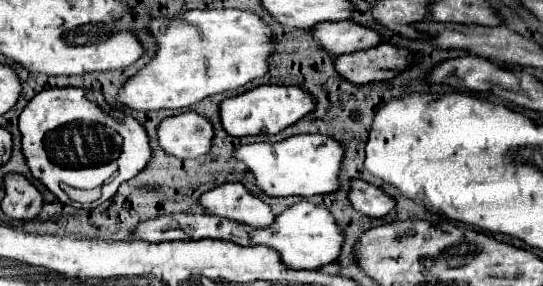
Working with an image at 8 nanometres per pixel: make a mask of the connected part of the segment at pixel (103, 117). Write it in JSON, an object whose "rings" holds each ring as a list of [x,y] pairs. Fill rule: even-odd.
{"rings":[[[49,88],[39,92],[25,110],[19,116],[19,130],[23,134],[23,154],[27,158],[27,164],[37,180],[41,180],[63,204],[73,204],[73,200],[65,194],[61,184],[71,188],[111,188],[117,192],[117,188],[135,178],[151,160],[151,146],[145,126],[135,120],[131,114],[125,118],[113,118],[107,114],[93,98],[89,98],[87,90],[83,88]]]}

